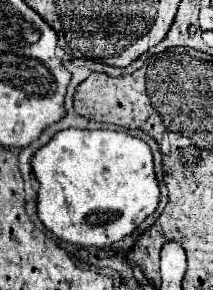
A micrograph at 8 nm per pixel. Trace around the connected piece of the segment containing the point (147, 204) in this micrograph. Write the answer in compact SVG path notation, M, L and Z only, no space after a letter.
M61 130L31 156L31 168L39 182L39 220L57 238L71 244L103 248L123 240L159 204L151 150L141 138L125 132Z

